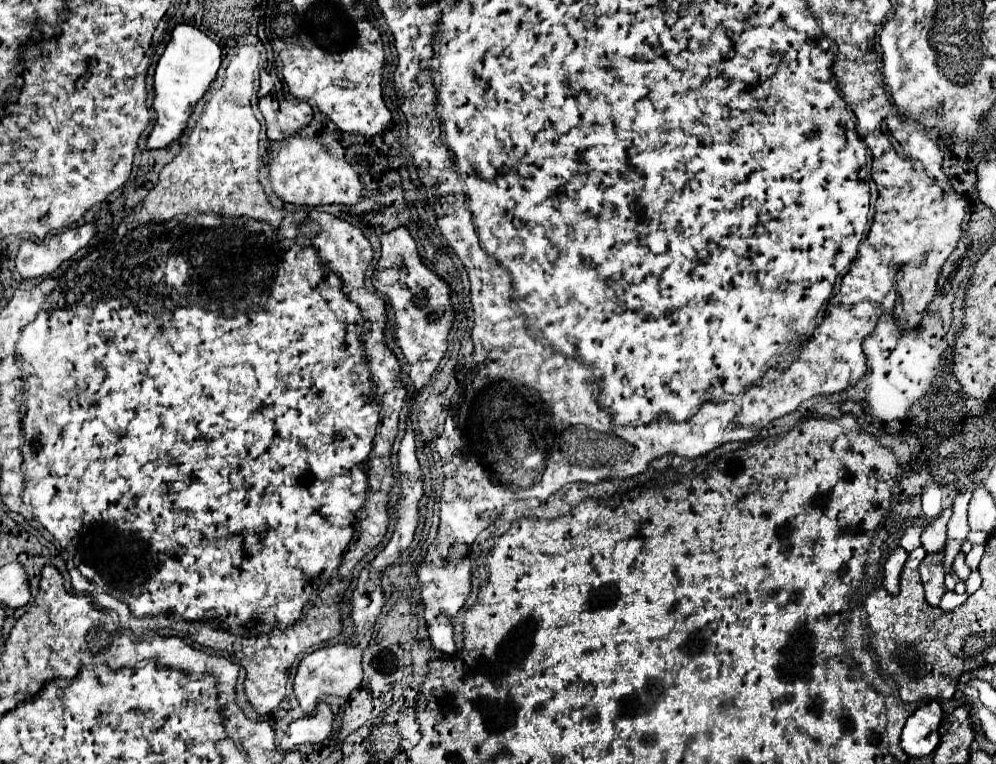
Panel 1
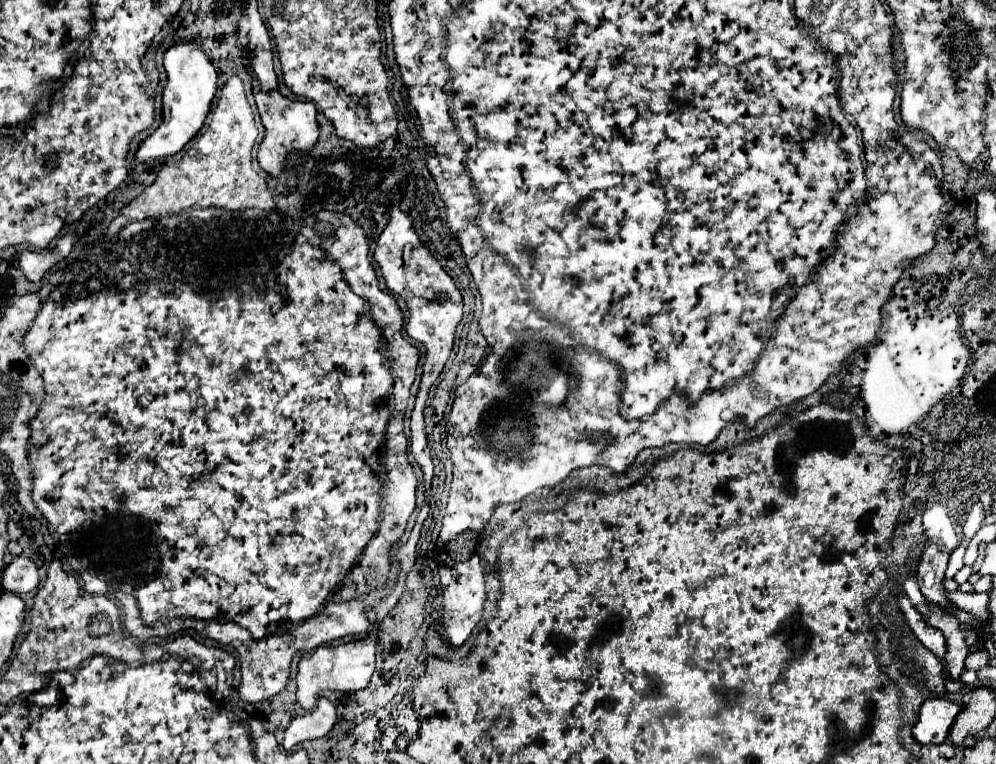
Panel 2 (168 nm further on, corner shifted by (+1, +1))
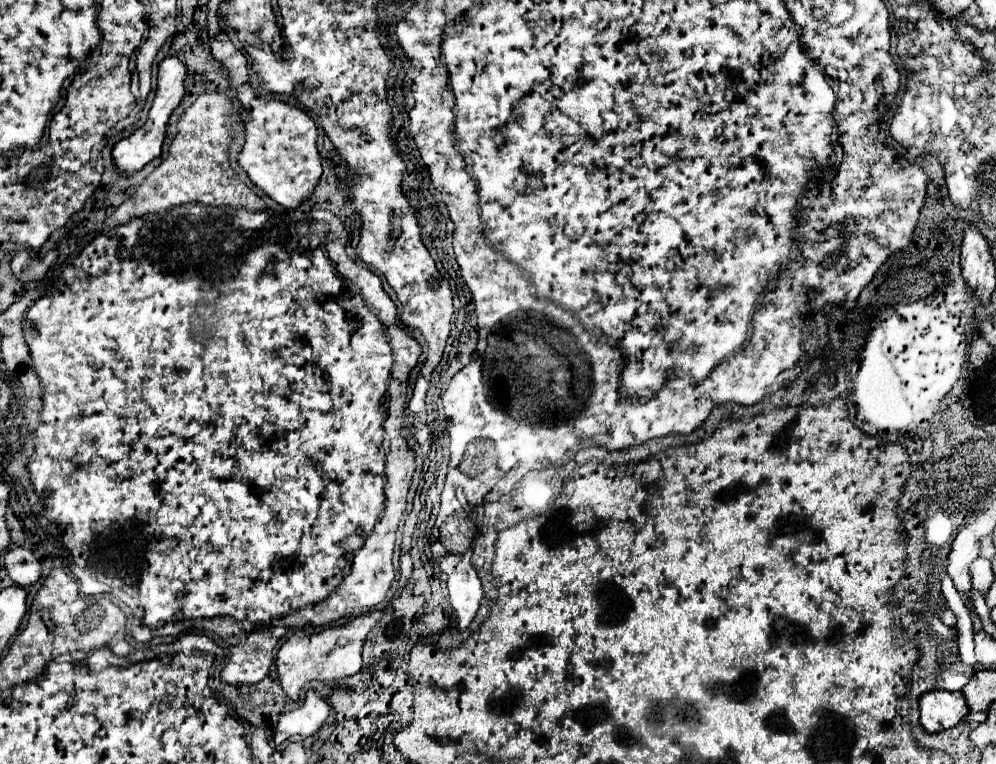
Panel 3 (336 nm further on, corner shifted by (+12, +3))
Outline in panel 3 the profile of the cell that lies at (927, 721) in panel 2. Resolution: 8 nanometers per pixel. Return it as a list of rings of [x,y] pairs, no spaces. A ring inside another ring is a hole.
[[[932,690],[920,698],[920,724],[926,732],[940,732],[956,726],[968,714],[962,692]]]

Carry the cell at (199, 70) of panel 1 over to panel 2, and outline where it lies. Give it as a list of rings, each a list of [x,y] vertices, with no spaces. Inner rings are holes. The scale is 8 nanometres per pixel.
[[[179,40],[163,56],[163,66],[167,72],[167,82],[163,86],[163,122],[161,126],[141,142],[137,150],[137,160],[161,160],[177,154],[203,126],[205,116],[209,114],[211,100],[217,92],[217,72],[207,58],[201,42],[197,40]]]

